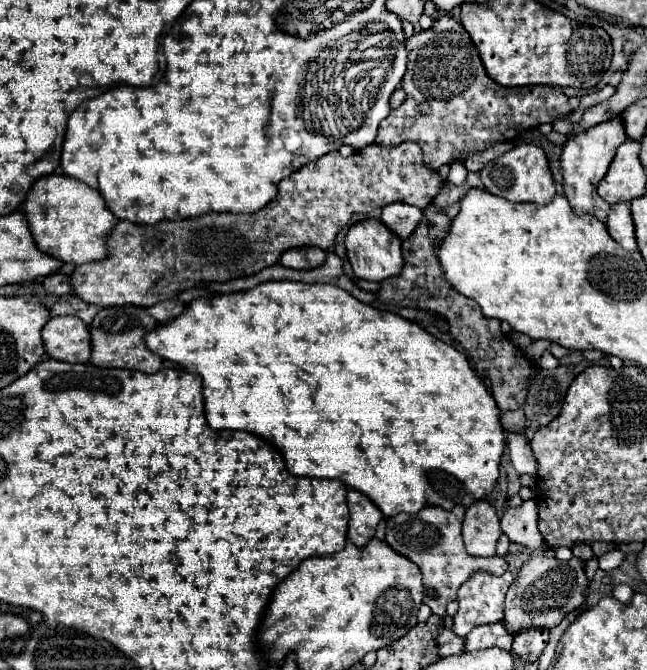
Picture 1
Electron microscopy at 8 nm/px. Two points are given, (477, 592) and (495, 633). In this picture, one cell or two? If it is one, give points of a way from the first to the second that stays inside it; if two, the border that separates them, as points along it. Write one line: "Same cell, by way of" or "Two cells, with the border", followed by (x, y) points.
Two cells, with the border (465, 639), (465, 636), (467, 636), (467, 634), (469, 634), (471, 630), (474, 630), (475, 628), (482, 626), (483, 624), (494, 624), (503, 621)

